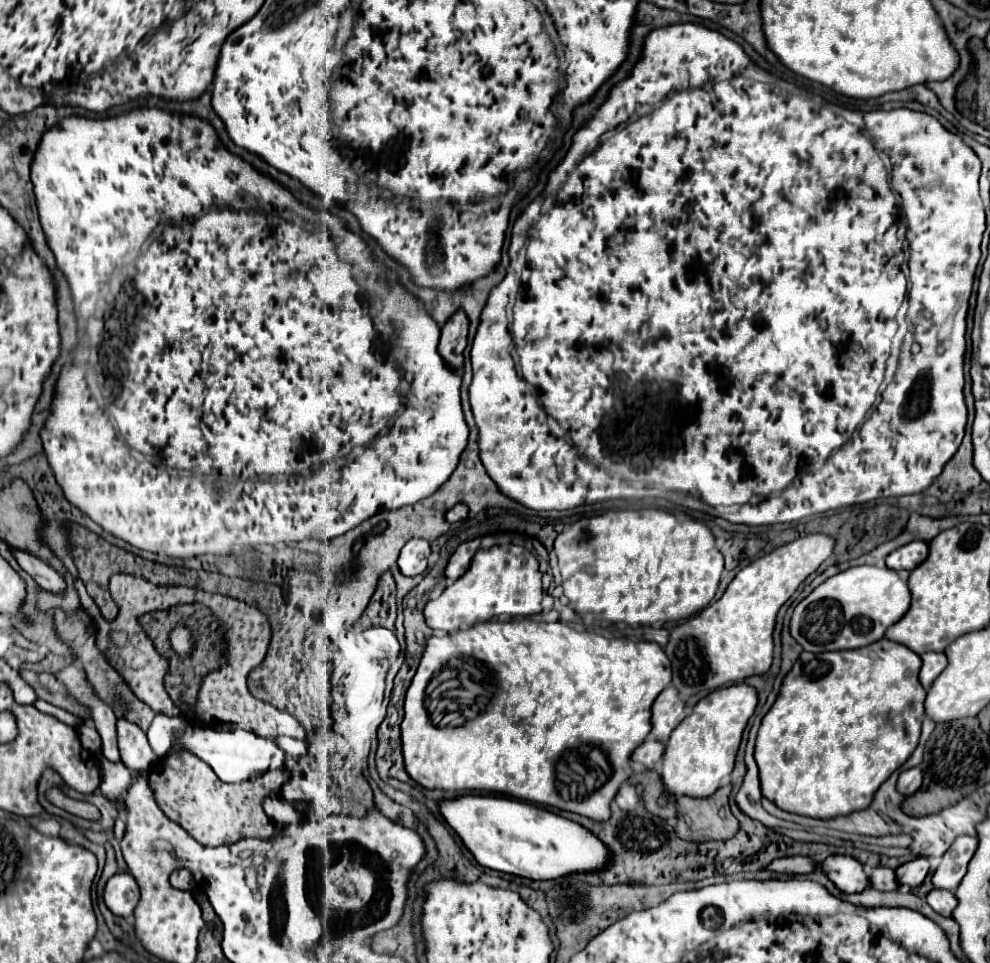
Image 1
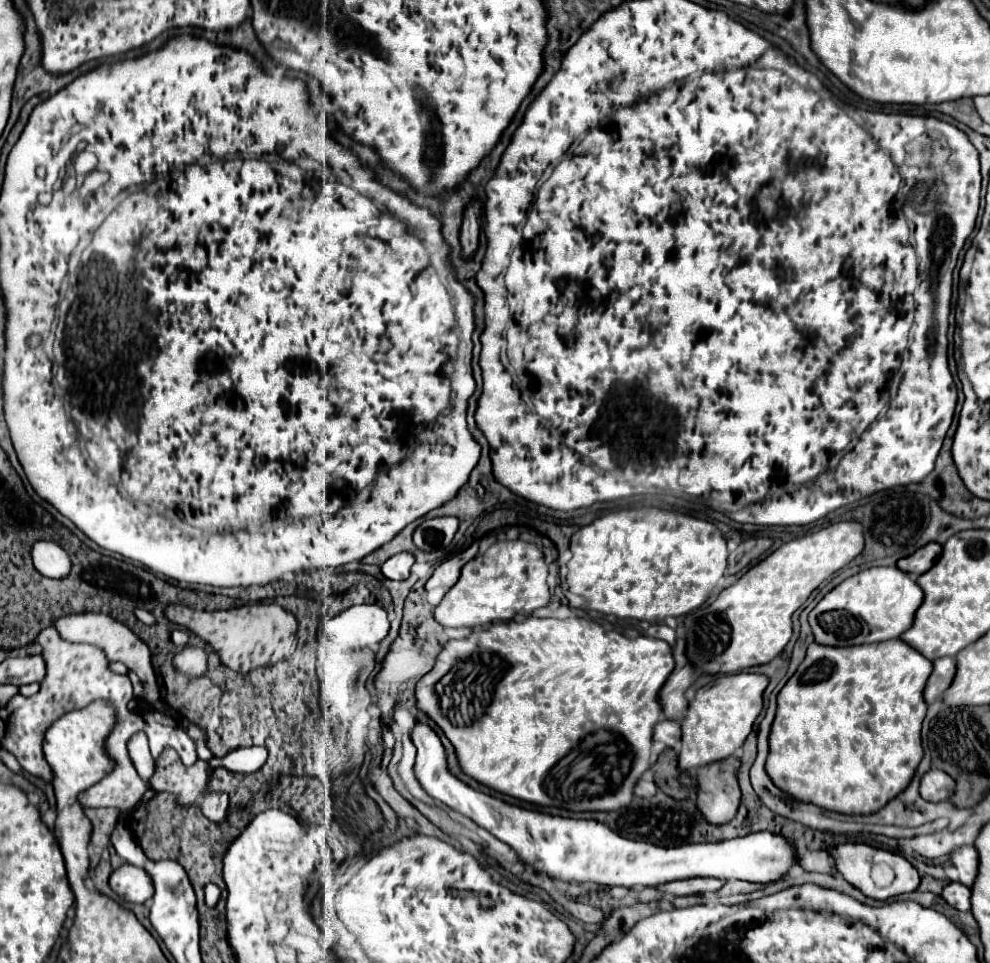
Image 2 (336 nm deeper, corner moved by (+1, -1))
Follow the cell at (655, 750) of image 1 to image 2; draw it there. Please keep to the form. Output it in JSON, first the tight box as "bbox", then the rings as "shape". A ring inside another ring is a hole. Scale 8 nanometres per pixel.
{"bbox":[653,719,681,749],"shape":[[[667,719],[659,721],[659,723],[655,725],[653,739],[665,743],[665,745],[671,747],[671,749],[677,749],[677,743],[679,743],[679,739],[681,739],[679,723],[675,723],[675,721],[667,721]]]}

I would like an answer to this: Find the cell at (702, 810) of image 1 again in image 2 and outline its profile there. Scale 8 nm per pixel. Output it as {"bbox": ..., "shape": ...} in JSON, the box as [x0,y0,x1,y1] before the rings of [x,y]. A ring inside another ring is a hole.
{"bbox":[697,757,741,825],"shape":[[[729,757],[721,763],[711,763],[709,767],[697,769],[697,809],[707,823],[723,825],[735,817],[741,799],[737,771],[737,757]]]}

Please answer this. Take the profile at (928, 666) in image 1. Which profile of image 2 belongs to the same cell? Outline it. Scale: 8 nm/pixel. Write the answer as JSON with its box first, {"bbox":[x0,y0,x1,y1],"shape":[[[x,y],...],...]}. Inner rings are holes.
{"bbox":[923,657,955,705],"shape":[[[941,657],[933,661],[933,673],[923,691],[925,703],[931,705],[935,699],[939,699],[943,691],[951,685],[953,677],[955,677],[955,659],[953,657]]]}

